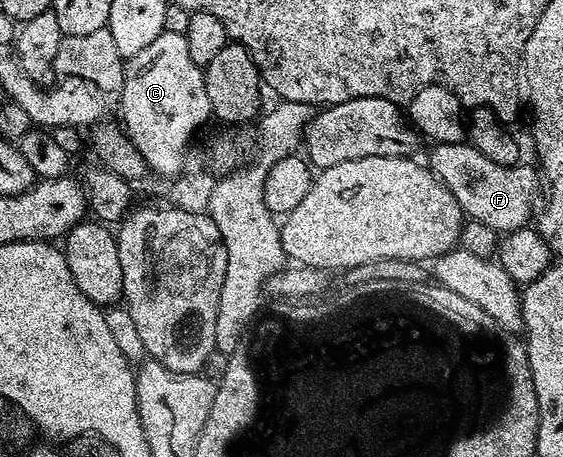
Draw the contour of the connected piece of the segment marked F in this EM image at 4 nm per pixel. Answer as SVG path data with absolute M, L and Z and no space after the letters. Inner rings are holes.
M469 142L440 143L429 148L428 166L435 177L456 197L463 216L488 225L499 233L527 226L535 218L540 175L525 165L505 167L490 161ZM534 206L535 211L534 211ZM531 218L531 219L530 219Z

